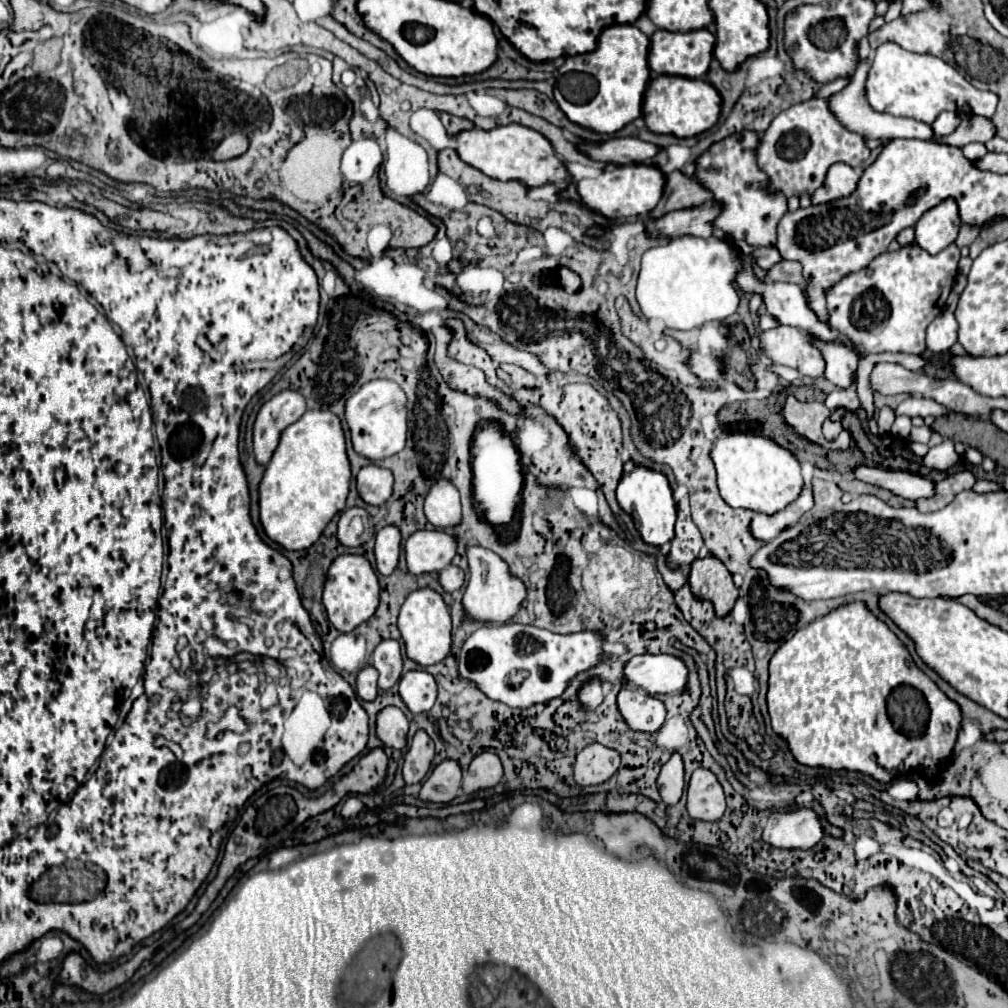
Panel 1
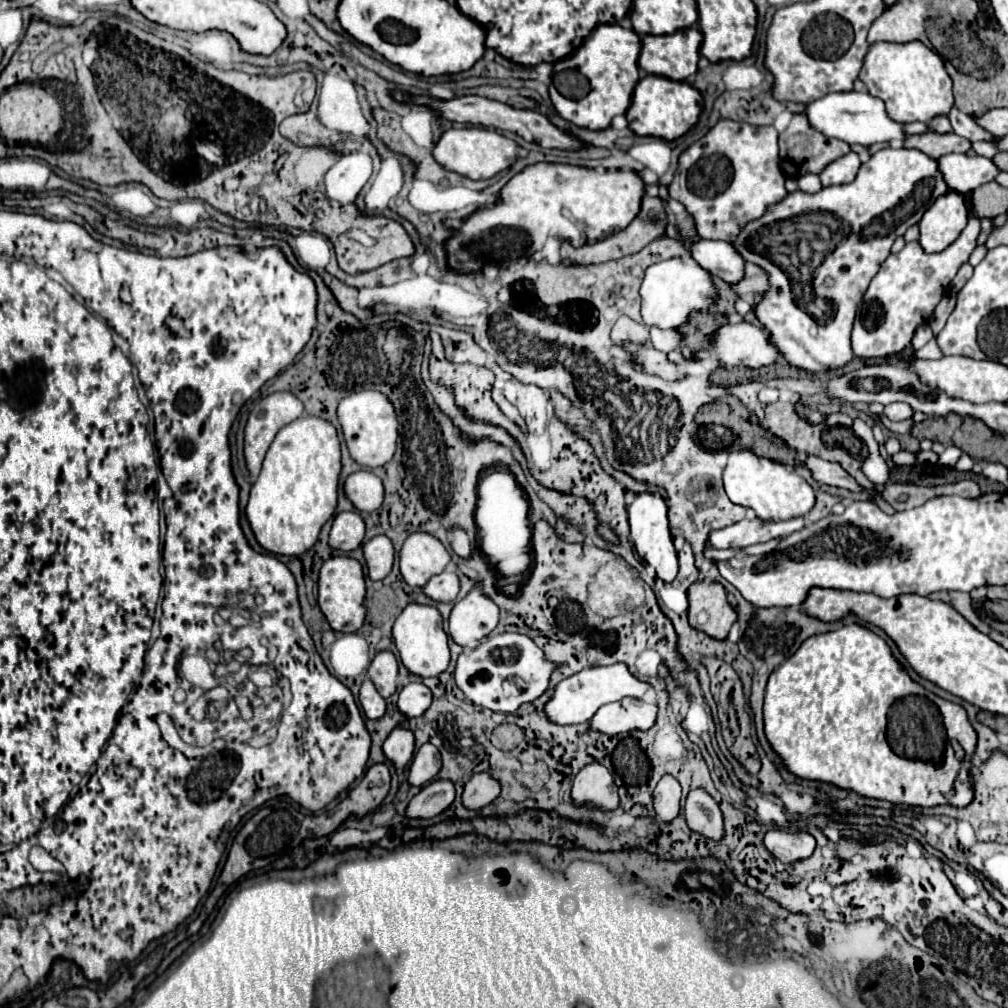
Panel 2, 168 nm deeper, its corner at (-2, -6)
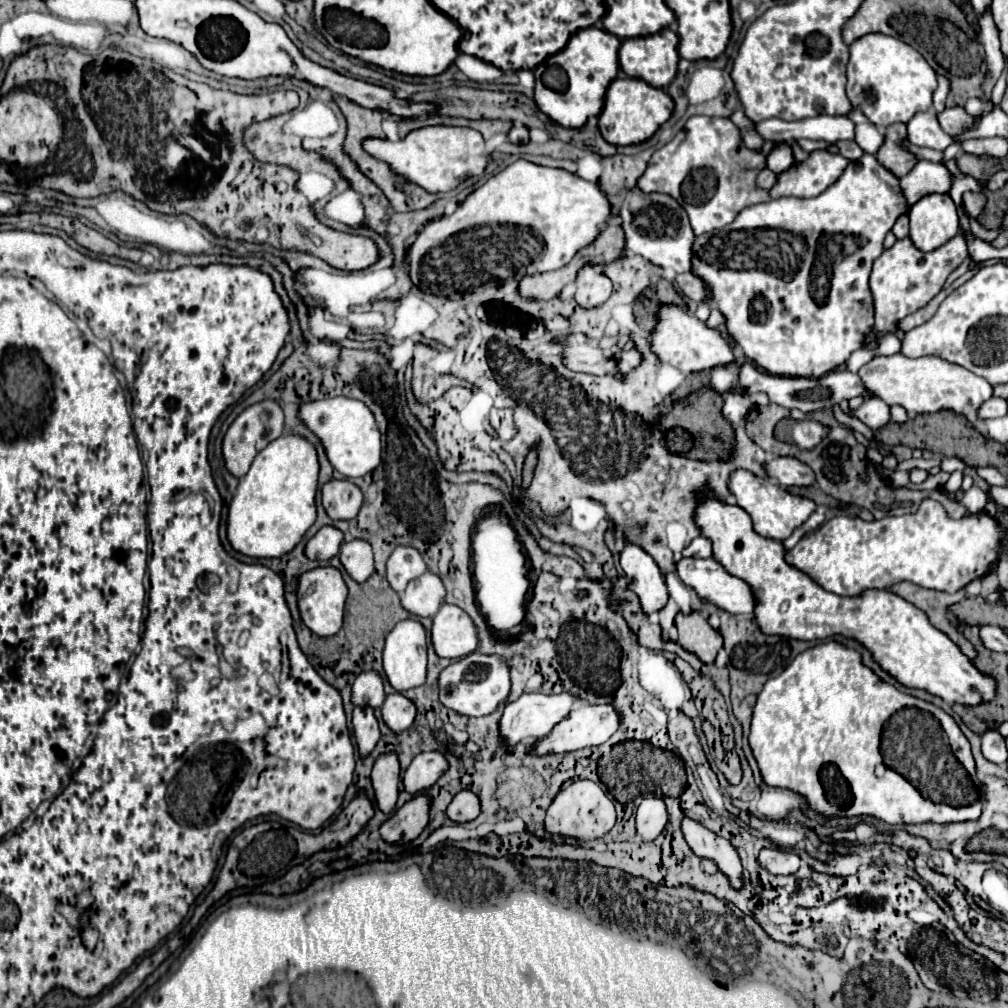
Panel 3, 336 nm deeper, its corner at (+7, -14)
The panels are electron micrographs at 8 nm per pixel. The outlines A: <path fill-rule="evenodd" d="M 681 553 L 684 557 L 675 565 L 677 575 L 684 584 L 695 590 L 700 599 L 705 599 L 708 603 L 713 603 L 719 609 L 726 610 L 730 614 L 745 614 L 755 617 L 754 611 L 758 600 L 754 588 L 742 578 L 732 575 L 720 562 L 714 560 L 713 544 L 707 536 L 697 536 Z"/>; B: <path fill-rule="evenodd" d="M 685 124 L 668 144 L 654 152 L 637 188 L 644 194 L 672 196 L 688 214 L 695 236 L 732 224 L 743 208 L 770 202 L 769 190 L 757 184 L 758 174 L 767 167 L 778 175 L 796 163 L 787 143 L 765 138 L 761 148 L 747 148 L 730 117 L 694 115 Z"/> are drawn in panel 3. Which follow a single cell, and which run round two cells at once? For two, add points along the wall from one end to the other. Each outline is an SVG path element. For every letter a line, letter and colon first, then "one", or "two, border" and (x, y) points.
A: two, border (684, 557), (698, 557), (712, 557)
B: two, border (782, 145), (779, 145), (766, 158), (767, 166)

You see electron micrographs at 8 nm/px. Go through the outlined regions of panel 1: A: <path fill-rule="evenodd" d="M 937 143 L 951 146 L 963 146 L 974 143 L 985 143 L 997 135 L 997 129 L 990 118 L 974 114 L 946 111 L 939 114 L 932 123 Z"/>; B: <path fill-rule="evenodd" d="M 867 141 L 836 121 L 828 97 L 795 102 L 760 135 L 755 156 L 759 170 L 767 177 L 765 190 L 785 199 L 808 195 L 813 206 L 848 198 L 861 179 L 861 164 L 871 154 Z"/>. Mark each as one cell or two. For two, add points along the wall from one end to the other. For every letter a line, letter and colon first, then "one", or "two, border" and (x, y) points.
A: two, border (961, 114), (959, 124), (952, 132), (936, 137)
B: two, border (858, 169), (842, 161), (835, 162), (826, 172), (826, 178), (823, 183), (811, 197)

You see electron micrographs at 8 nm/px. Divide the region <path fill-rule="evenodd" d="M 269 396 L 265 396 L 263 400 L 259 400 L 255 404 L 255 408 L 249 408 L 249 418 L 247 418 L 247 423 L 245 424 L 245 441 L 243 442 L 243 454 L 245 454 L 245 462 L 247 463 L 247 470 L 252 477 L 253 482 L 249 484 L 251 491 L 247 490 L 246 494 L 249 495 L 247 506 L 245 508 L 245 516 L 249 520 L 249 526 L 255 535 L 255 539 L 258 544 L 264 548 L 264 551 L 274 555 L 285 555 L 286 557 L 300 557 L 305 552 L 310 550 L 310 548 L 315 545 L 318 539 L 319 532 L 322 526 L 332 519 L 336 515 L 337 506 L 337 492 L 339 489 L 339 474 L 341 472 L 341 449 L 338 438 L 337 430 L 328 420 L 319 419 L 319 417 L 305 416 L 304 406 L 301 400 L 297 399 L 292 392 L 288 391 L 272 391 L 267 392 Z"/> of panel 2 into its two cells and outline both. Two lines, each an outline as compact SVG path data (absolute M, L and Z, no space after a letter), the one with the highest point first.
M272 391L267 392L267 394L269 396L265 396L263 400L259 400L255 404L255 408L249 408L249 418L247 418L244 429L245 441L243 442L243 454L245 454L244 458L247 463L247 470L253 480L259 476L265 454L269 451L277 432L281 428L284 428L285 425L297 420L297 418L305 416L303 403L292 392Z
M302 416L281 428L274 436L265 454L261 472L252 484L245 516L258 544L264 551L286 557L300 557L315 545L322 526L336 515L339 474L341 472L341 449L337 430L328 420L314 416Z

